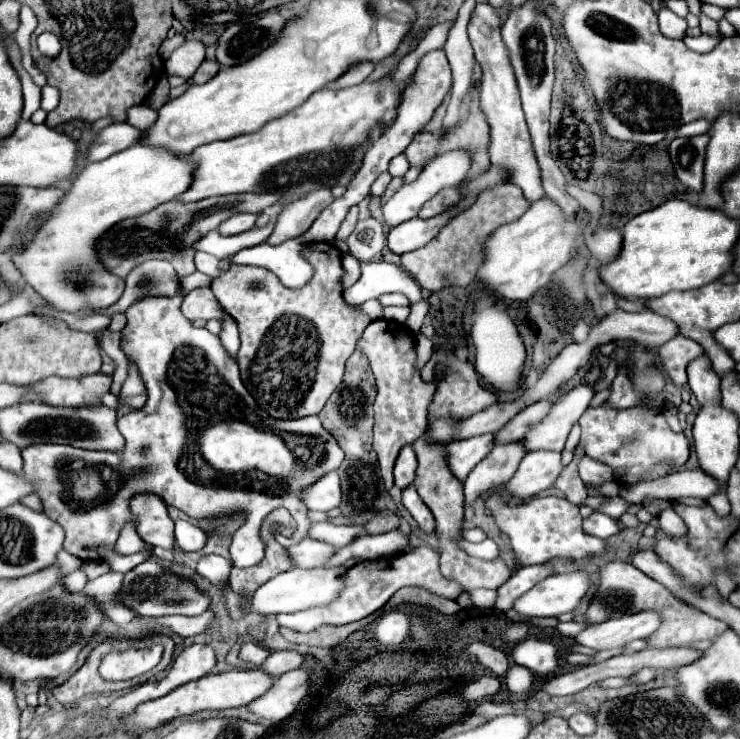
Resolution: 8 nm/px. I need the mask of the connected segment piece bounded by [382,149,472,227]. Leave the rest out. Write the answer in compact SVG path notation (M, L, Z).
M452 149L452 151L446 151L442 155L436 155L426 167L424 171L420 173L420 177L412 183L406 183L402 185L384 205L382 205L382 213L384 213L384 221L388 223L388 227L396 227L412 217L418 215L420 207L430 201L438 191L446 189L446 187L456 187L460 185L464 179L466 179L466 173L470 171L470 165L472 165L472 151L468 149Z

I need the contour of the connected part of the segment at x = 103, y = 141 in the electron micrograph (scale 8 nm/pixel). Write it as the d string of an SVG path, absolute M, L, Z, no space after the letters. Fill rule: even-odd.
M112 123L104 131L96 135L96 141L90 145L88 161L102 161L118 151L124 151L136 145L142 139L144 131L128 125L128 123Z

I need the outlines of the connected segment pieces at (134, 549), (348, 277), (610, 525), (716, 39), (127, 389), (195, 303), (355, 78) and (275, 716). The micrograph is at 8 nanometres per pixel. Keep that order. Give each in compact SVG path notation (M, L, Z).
M126 523L124 529L120 531L120 537L118 537L118 543L116 543L116 551L122 553L122 555L128 555L128 553L140 553L140 551L146 551L146 543L138 537L136 529L132 523Z
M346 255L344 257L344 269L346 269L346 275L342 279L342 285L344 287L350 287L352 281L360 277L360 263L358 263L358 259L352 257L352 255Z
M594 511L588 519L584 519L584 531L588 531L588 535L608 539L608 537L614 537L620 531L620 527L618 527L618 521L612 519L610 515Z
M700 35L700 37L684 37L684 43L688 45L688 47L692 47L694 51L698 51L698 53L706 53L706 51L712 51L718 43L720 43L720 39L724 39L722 35Z
M128 361L128 377L126 377L126 381L124 381L122 385L120 395L122 395L122 397L130 397L130 395L145 392L146 388L136 371L136 367L134 367L134 365Z
M198 287L190 291L182 301L182 315L190 321L194 319L222 319L226 313L220 309L210 287Z
M362 63L362 65L356 65L352 69L346 71L346 75L342 75L340 79L336 79L334 83L330 83L332 89L342 89L342 87L350 87L350 85L358 85L362 83L370 73L374 71L374 65L372 63Z
M292 669L276 679L270 691L266 691L260 699L250 703L250 709L262 717L272 721L282 721L294 713L298 703L310 693L308 673L304 669Z

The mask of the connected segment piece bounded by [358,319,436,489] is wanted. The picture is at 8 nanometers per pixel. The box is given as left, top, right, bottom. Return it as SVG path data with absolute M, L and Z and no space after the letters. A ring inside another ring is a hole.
M386 319L372 321L366 327L358 347L368 357L376 377L378 395L374 401L374 413L376 413L374 451L378 455L384 485L386 489L390 489L394 485L392 469L400 449L408 443L414 443L426 431L428 403L432 401L432 391L436 389L436 385L424 383L420 379L420 371L416 369L416 339L406 329L406 325L400 325L396 321L386 321Z

